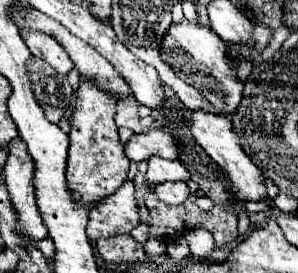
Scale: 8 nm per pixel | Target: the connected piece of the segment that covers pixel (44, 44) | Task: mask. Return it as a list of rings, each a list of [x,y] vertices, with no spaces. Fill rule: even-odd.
[[[21,28],[21,38],[25,40],[25,44],[33,52],[33,56],[49,62],[59,74],[67,74],[73,68],[71,58],[67,58],[63,46],[59,46],[59,42],[55,42],[55,38],[51,38],[51,34]]]

